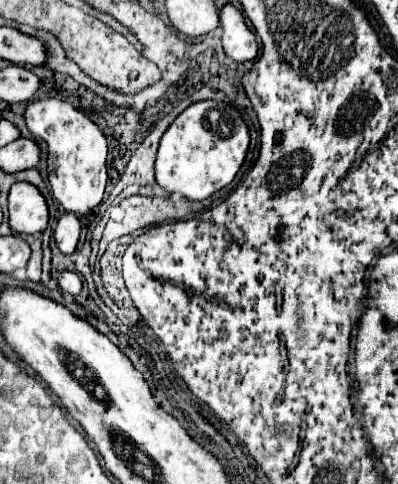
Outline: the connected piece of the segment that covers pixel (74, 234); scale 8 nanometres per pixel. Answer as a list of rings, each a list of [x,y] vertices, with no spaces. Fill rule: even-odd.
[[[65,212],[59,220],[57,220],[57,228],[55,228],[55,244],[63,254],[73,254],[79,242],[79,218],[73,212]]]

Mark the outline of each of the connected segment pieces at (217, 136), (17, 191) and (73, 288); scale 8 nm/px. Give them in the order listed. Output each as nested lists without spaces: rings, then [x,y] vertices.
[[[219,100],[195,102],[163,134],[155,162],[155,178],[169,192],[181,192],[189,200],[203,200],[235,178],[247,150],[249,128],[235,106]]]
[[[17,182],[9,190],[9,228],[15,234],[39,234],[49,222],[45,198],[35,186]]]
[[[69,270],[59,272],[57,282],[59,282],[61,292],[67,292],[67,294],[71,294],[71,296],[79,294],[79,292],[81,292],[81,286],[83,286],[83,284],[81,284],[81,276],[79,276],[77,272],[69,272]]]

